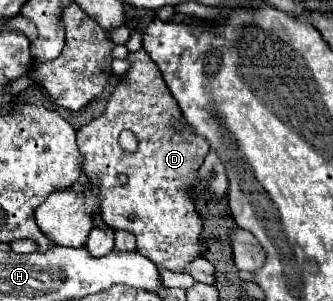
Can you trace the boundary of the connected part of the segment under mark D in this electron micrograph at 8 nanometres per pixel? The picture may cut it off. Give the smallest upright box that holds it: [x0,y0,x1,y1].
[77,49,209,273]

